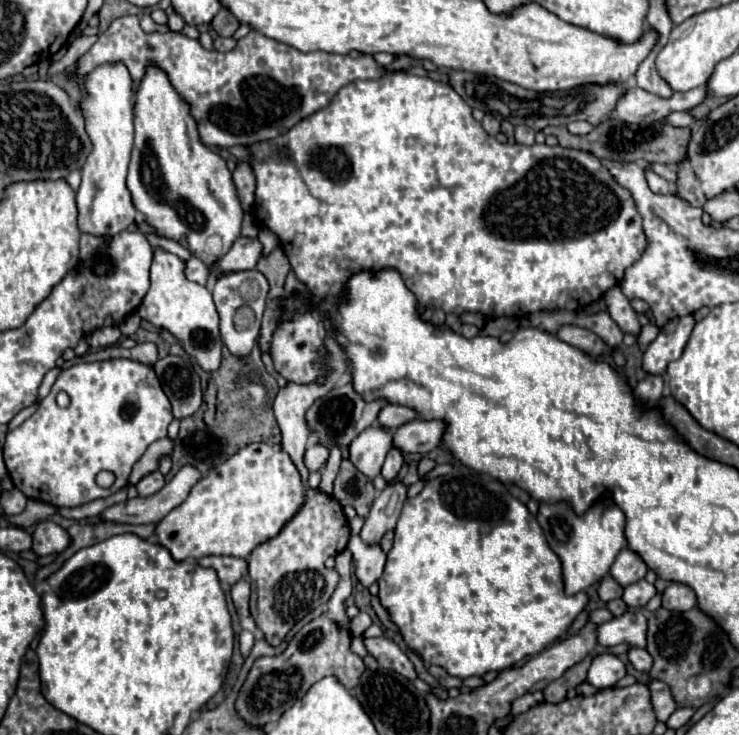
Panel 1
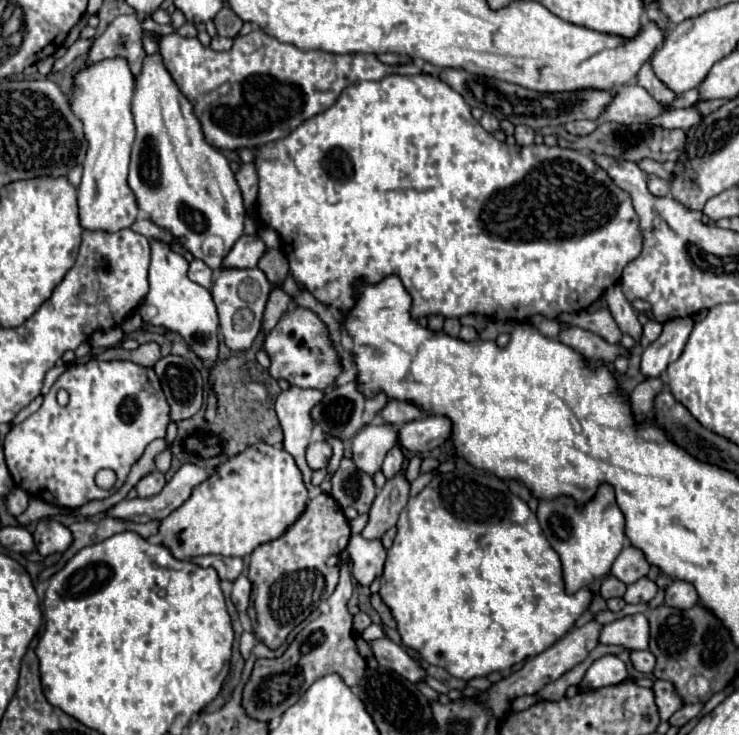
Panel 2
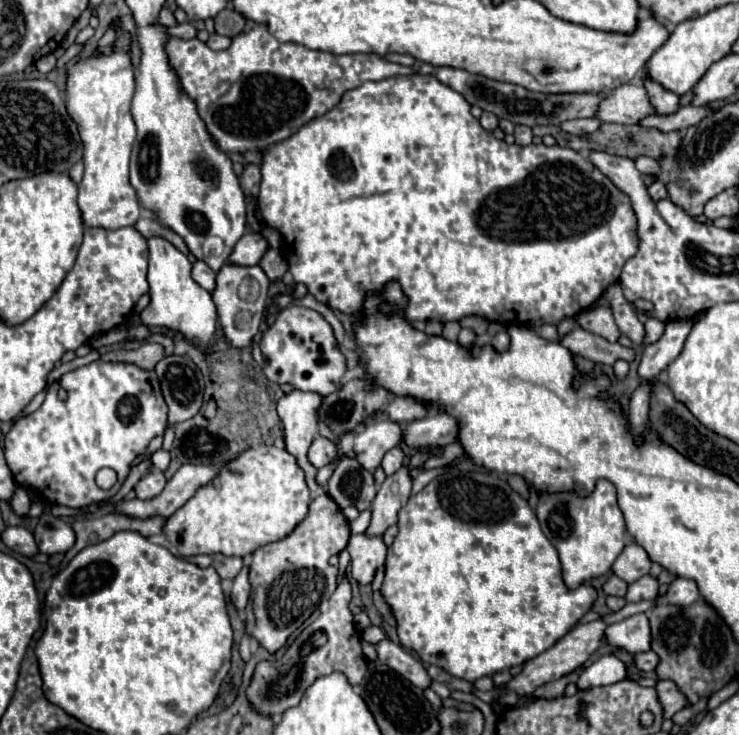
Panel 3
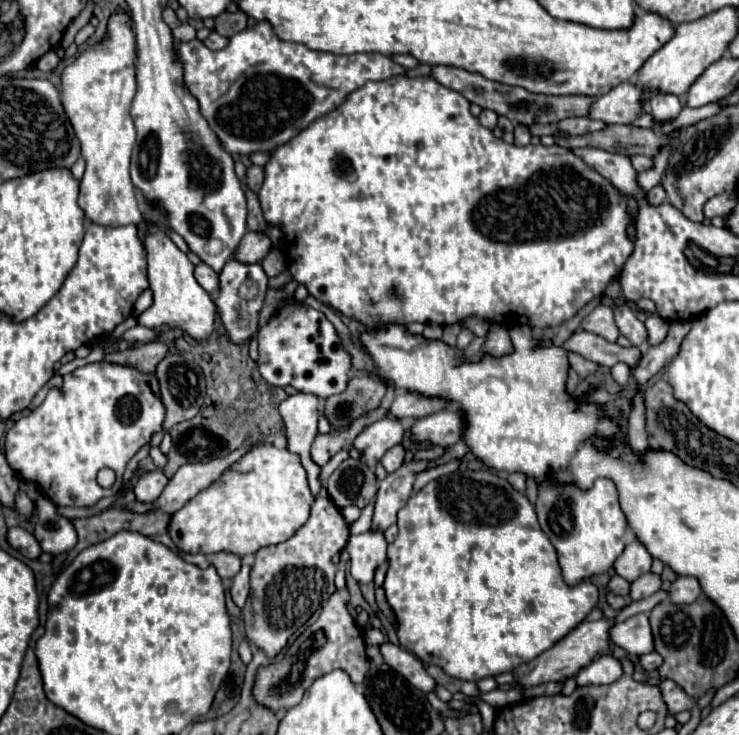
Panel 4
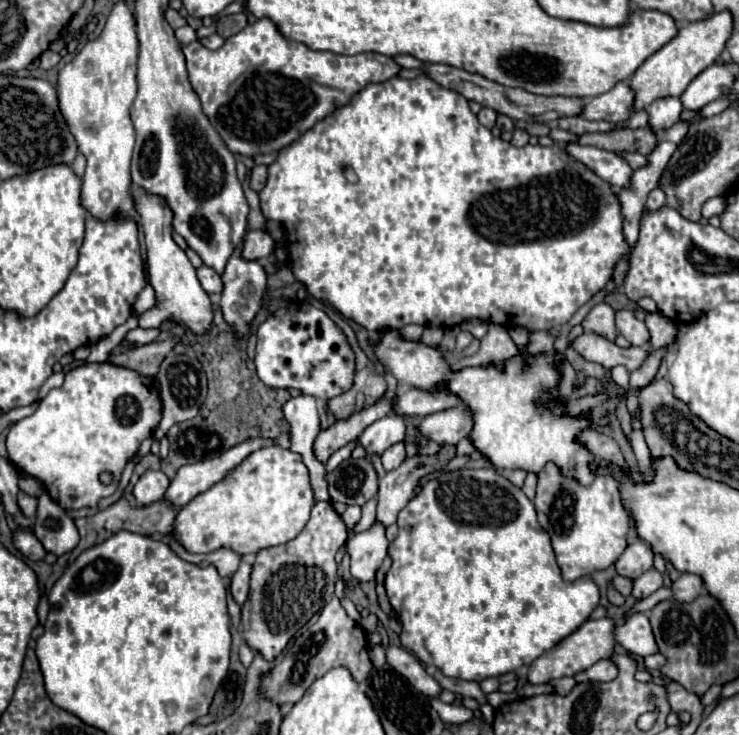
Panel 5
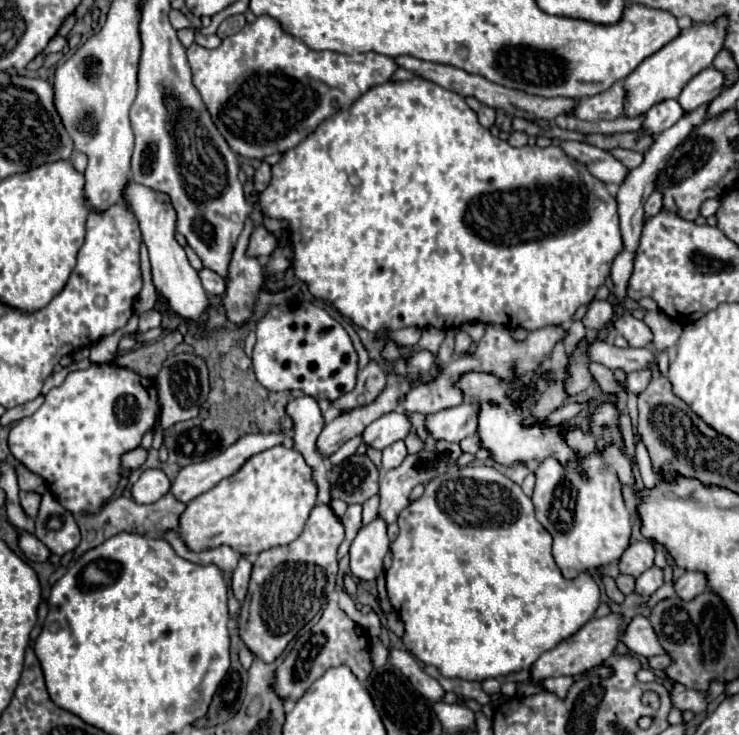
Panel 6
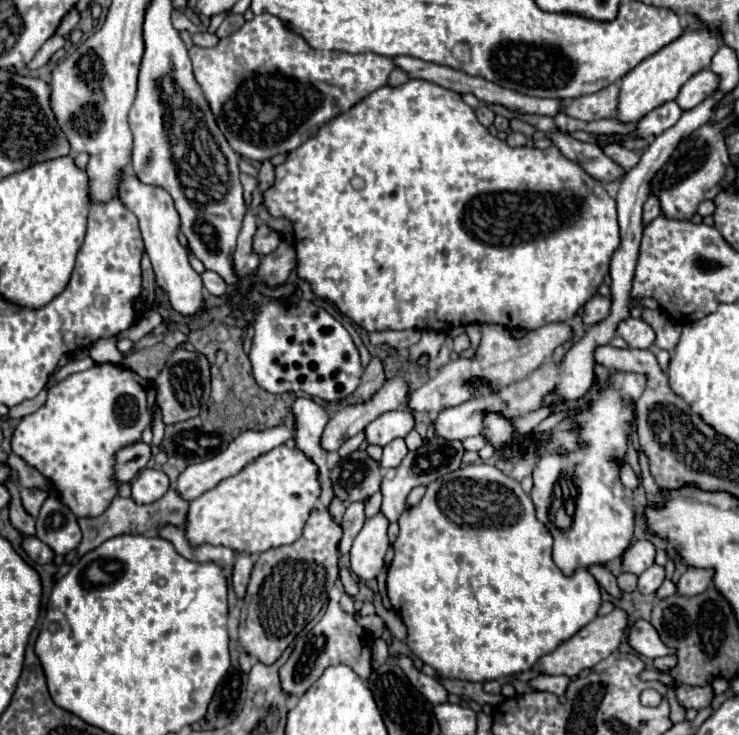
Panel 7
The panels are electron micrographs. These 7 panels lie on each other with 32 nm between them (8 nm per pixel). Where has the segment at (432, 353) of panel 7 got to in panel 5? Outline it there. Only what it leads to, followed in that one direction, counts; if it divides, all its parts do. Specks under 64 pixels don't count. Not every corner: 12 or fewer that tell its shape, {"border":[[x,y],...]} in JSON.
{"border":[[426,326],[420,340],[430,348],[442,342],[442,328]]}

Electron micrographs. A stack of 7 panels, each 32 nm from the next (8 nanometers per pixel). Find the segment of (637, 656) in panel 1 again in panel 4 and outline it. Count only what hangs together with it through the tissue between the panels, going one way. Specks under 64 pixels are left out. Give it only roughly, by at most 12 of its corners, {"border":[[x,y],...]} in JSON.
{"border":[[658,652],[640,656],[640,664],[646,672],[662,664],[662,656]]}

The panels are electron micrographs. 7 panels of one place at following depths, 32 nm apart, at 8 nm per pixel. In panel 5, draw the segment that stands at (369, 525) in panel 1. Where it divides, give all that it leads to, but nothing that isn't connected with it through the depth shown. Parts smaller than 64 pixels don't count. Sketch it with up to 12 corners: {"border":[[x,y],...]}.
{"border":[[454,444],[410,456],[380,480],[376,520],[396,522],[418,482],[442,472]]}

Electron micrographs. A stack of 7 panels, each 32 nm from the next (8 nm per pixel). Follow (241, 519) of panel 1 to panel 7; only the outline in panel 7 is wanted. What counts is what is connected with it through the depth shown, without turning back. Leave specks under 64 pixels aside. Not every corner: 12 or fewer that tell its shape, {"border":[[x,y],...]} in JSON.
{"border":[[280,446],[190,502],[190,544],[292,544],[318,466]]}

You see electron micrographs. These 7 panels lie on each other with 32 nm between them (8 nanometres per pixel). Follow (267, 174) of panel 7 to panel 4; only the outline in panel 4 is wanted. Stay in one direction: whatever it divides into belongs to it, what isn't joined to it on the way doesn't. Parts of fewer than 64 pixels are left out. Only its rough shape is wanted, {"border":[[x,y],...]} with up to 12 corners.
{"border":[[250,166],[246,182],[250,190],[258,192],[264,182],[264,168]]}

